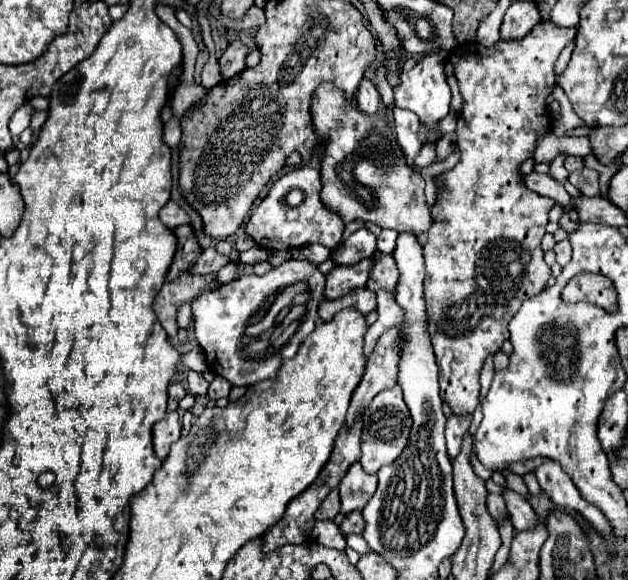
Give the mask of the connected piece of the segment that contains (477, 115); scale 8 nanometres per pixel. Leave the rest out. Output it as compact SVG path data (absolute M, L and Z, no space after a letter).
M544 20L522 40L500 40L492 48L468 42L456 46L448 58L454 66L454 76L458 78L464 100L456 130L462 158L450 172L438 176L446 190L438 192L438 200L432 208L434 224L428 230L428 242L424 246L424 296L428 332L440 368L440 394L454 414L474 412L480 394L478 378L486 356L498 352L508 340L508 322L522 306L522 300L540 294L550 278L550 266L542 258L540 240L546 234L544 226L548 224L548 212L556 202L524 186L520 164L534 156L536 140L550 132L546 98L556 84L554 64L574 36L576 28L560 28L550 20Z

